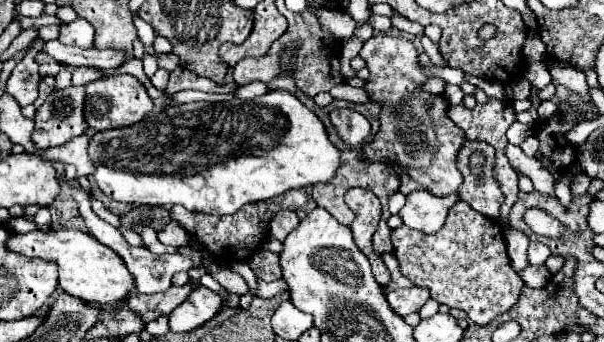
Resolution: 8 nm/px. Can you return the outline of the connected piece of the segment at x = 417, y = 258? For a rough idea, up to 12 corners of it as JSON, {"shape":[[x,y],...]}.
{"shape":[[466,202],[428,236],[400,226],[406,278],[480,326],[524,280],[500,222]]}

